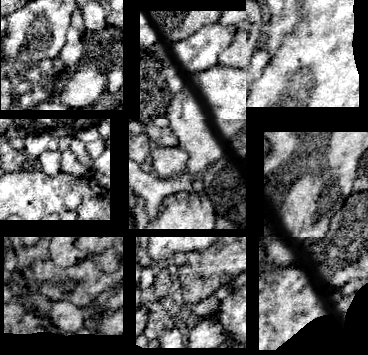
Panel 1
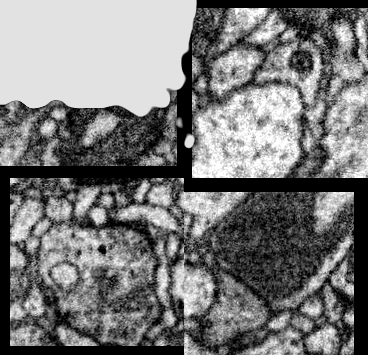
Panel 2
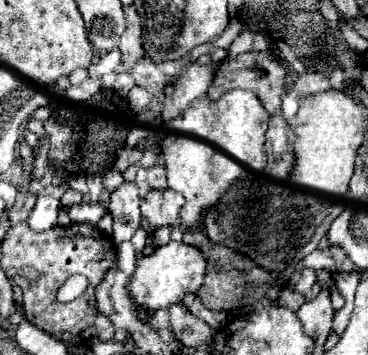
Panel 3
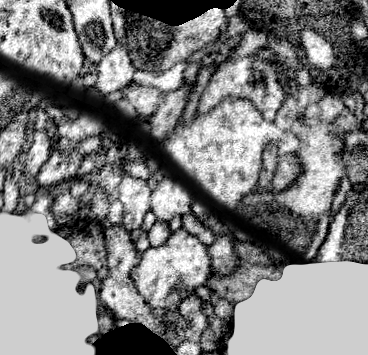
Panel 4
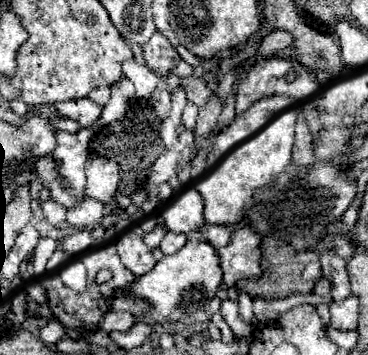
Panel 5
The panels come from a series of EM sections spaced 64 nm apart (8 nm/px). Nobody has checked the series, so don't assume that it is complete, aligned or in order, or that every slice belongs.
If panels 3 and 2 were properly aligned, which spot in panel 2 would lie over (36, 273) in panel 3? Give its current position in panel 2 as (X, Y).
(69, 271)

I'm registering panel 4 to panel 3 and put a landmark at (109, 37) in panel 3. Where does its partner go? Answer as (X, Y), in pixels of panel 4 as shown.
(97, 53)

